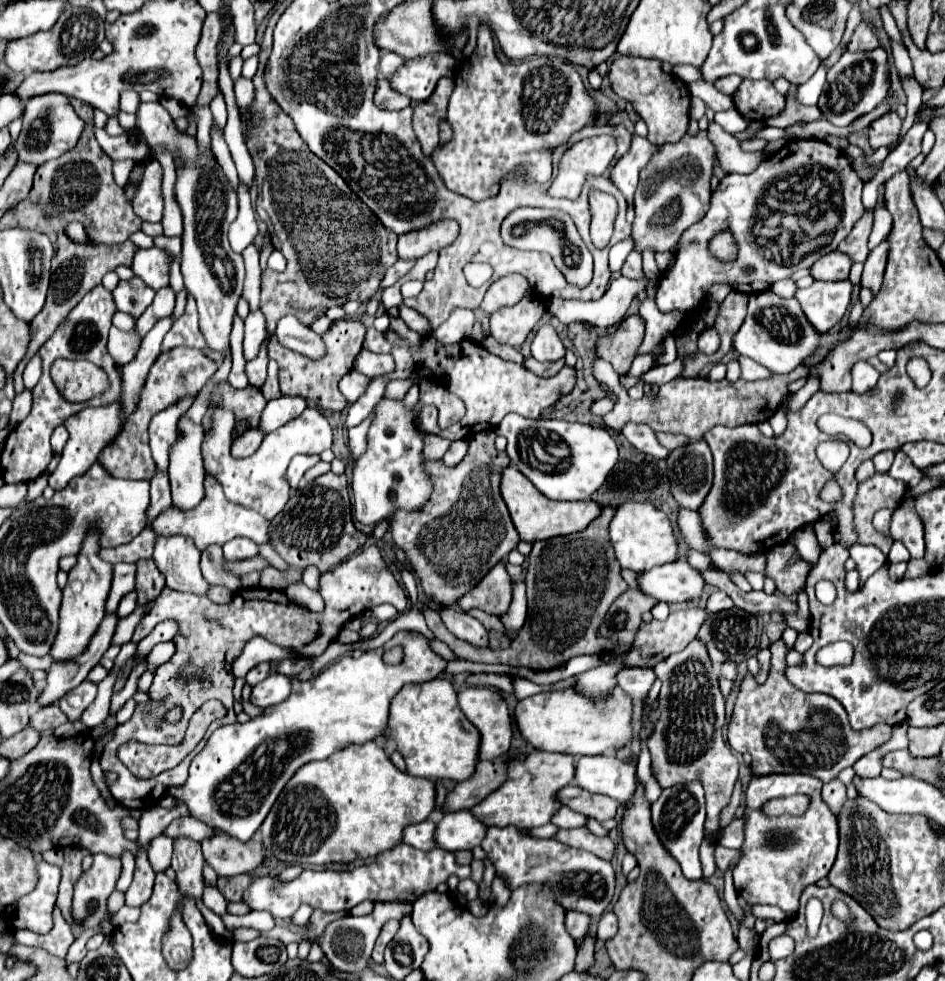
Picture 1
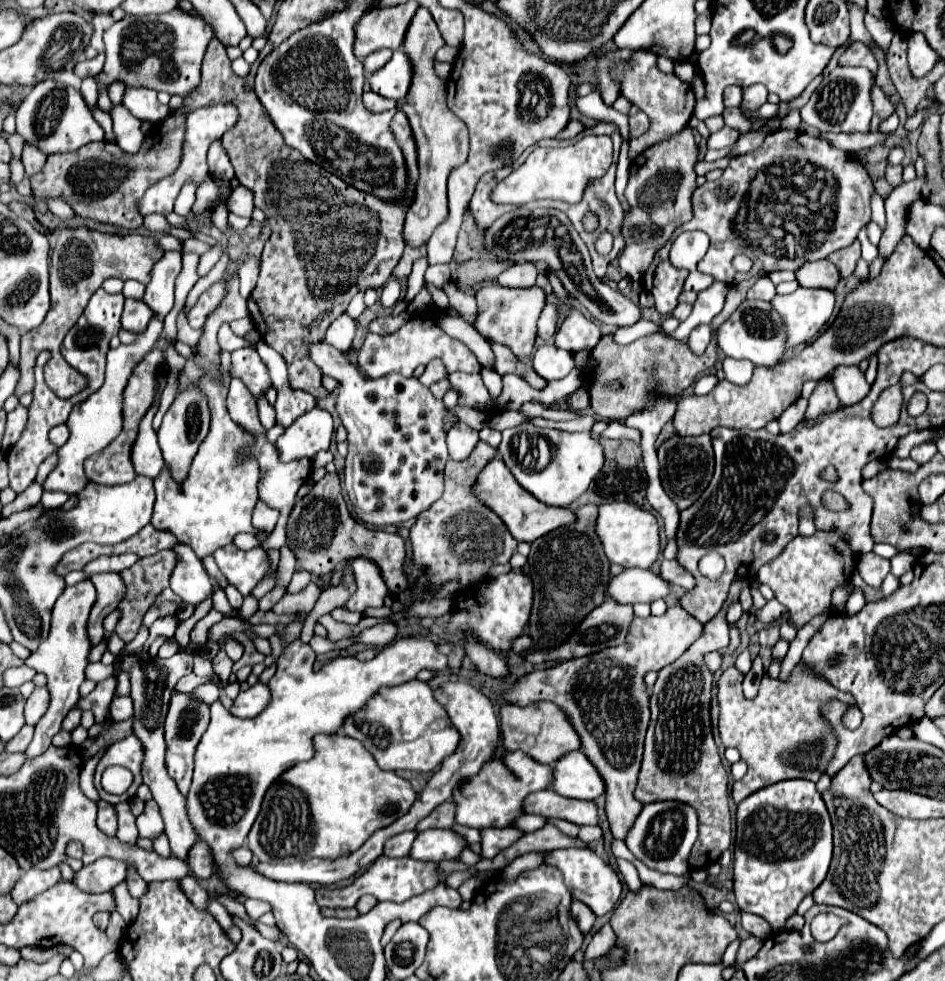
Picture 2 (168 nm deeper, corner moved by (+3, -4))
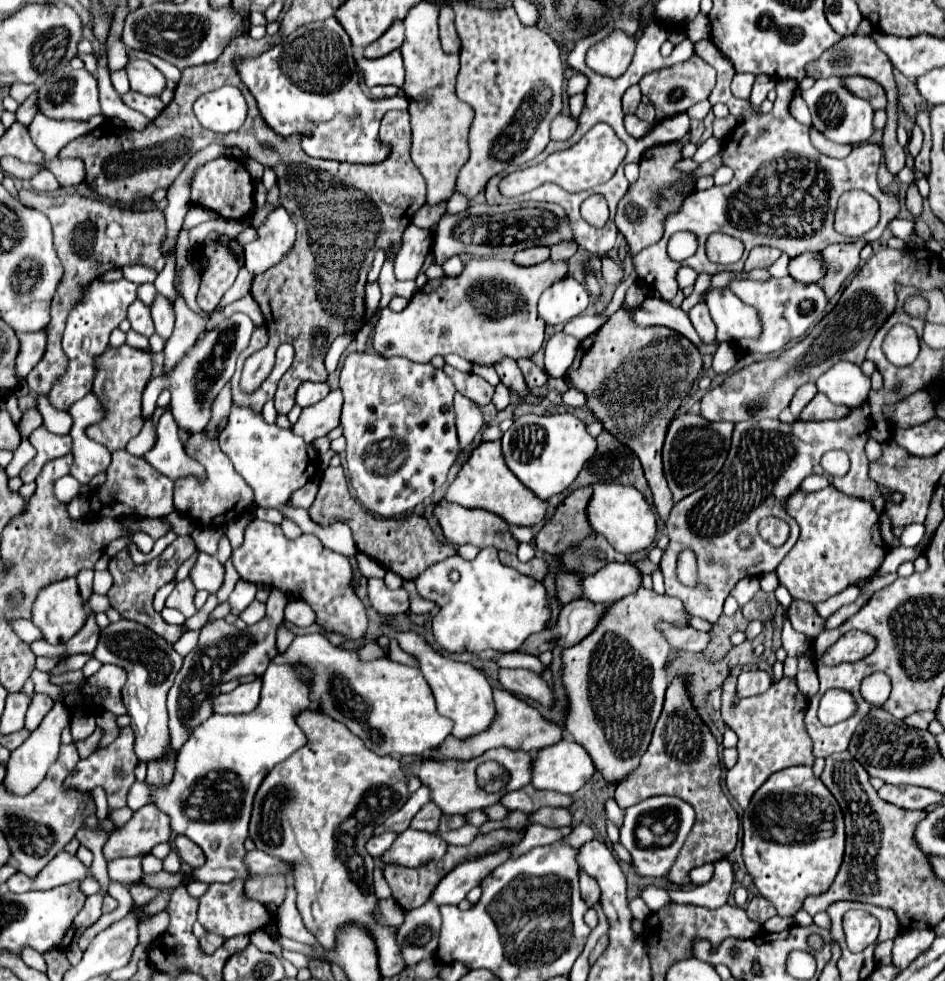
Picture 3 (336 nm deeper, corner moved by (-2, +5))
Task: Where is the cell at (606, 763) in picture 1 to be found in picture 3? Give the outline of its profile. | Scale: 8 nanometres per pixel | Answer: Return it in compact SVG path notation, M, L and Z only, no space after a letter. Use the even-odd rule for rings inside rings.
M560 739L556 745L540 749L532 759L532 785L566 795L576 793L594 773L592 759L574 739Z

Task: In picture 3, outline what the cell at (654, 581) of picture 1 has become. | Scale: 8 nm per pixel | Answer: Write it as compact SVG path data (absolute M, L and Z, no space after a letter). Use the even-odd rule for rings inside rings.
M610 563L582 579L580 589L592 603L614 603L642 585L642 575L632 563Z

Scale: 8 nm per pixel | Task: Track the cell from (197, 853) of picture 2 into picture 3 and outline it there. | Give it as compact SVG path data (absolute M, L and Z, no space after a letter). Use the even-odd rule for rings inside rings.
M178 835L178 837L174 839L174 847L176 847L176 851L178 851L180 859L182 859L184 863L188 863L190 867L200 867L200 865L204 863L202 849L200 849L198 845L194 845L188 837Z

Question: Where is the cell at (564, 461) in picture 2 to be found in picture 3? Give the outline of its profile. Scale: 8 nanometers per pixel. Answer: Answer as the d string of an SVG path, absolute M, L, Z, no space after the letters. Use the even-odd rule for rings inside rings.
M572 413L524 415L502 437L502 455L508 469L542 501L562 493L578 477L592 453L596 453L596 439L588 435L586 425Z

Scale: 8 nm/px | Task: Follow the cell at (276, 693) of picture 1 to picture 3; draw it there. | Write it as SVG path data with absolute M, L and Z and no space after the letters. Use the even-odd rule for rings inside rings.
M256 679L252 683L240 683L230 693L220 693L212 701L212 711L226 715L226 713L250 713L260 701L260 687L262 681Z

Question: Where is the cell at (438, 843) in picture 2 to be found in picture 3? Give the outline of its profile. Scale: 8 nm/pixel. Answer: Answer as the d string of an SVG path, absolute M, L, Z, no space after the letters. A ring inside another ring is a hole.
M406 829L396 837L392 847L380 855L380 861L386 865L420 867L436 857L442 857L446 847L448 843L442 841L436 833Z

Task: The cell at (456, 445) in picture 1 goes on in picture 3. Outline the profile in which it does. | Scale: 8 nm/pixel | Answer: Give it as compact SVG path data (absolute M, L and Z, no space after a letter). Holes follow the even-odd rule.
M456 393L454 397L454 407L456 407L456 429L458 429L460 447L466 447L482 431L484 417L482 417L480 407L460 393Z

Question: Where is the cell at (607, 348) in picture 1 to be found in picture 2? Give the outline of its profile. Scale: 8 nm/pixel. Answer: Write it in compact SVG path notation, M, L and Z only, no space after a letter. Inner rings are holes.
M653 332L647 336L637 338L635 342L621 346L621 344L603 344L603 336L593 348L593 356L601 364L601 374L595 374L591 382L595 384L595 390L591 392L591 408L599 418L609 420L623 420L635 412L639 412L649 398L655 394L669 394L669 396L681 396L697 378L697 374L703 374L711 370L717 362L717 338L713 336L709 348L697 356L691 352L689 344L675 340L671 336ZM607 380L619 380L623 384L621 390L605 390L603 384Z

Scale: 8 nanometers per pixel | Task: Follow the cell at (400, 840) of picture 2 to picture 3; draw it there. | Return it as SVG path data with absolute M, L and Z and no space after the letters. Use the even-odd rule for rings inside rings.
M382 833L382 835L376 835L376 837L370 837L366 841L366 851L372 855L372 857L380 857L380 853L384 853L392 841L396 839L396 833Z

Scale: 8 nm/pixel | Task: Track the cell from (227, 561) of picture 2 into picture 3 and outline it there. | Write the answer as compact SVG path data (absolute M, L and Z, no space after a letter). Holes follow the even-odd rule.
M252 519L246 525L242 547L232 551L232 561L240 579L262 583L266 587L280 589L286 595L298 595L298 599L306 601L316 613L316 625L320 625L326 633L340 633L346 641L364 637L368 629L368 615L352 587L352 561L346 555L324 549L316 537L300 535L290 541L284 537L280 525Z

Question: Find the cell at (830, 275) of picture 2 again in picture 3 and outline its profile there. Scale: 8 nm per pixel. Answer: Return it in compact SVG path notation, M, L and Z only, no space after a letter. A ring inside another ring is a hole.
M820 253L792 257L788 263L788 273L800 283L818 283L820 277L824 277L824 261L820 261Z

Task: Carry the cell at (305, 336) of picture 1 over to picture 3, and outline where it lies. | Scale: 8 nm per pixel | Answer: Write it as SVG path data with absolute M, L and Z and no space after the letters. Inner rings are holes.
M352 353L342 365L340 389L344 393L340 427L346 439L350 483L356 489L358 501L366 509L382 517L396 517L412 511L418 503L428 499L436 487L446 483L448 471L456 461L460 445L452 403L456 387L442 369L436 369L430 363L414 363L406 357L384 359L378 353Z

